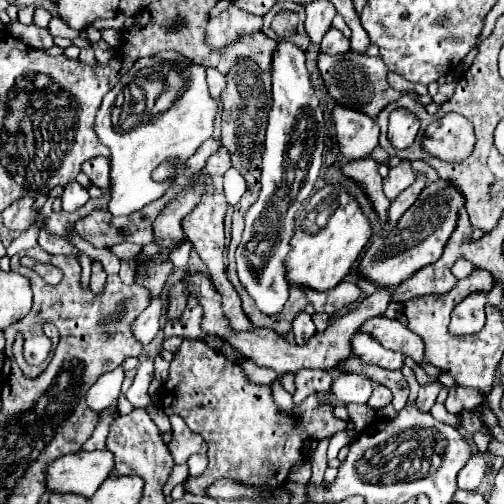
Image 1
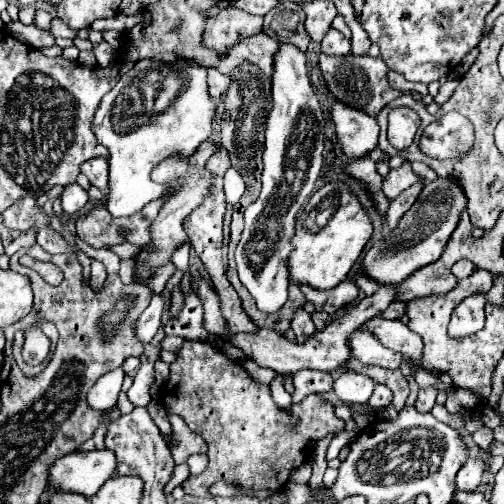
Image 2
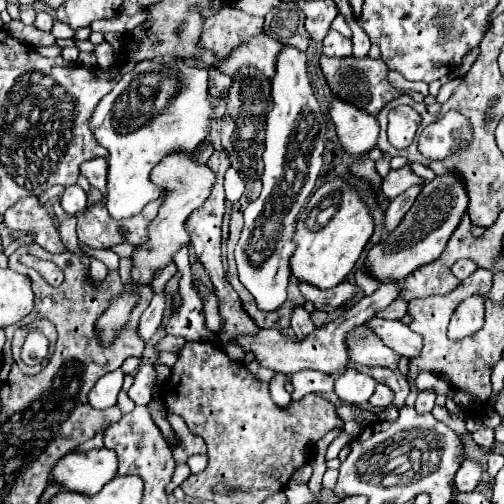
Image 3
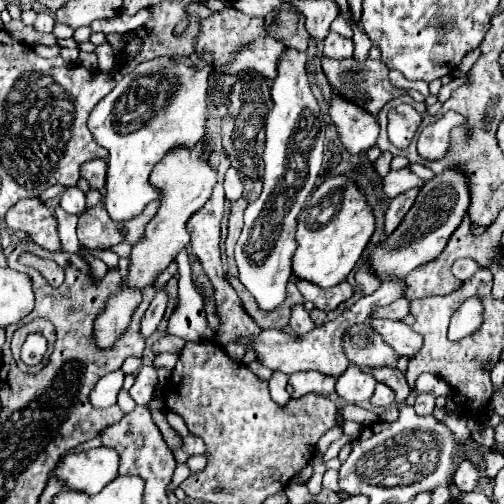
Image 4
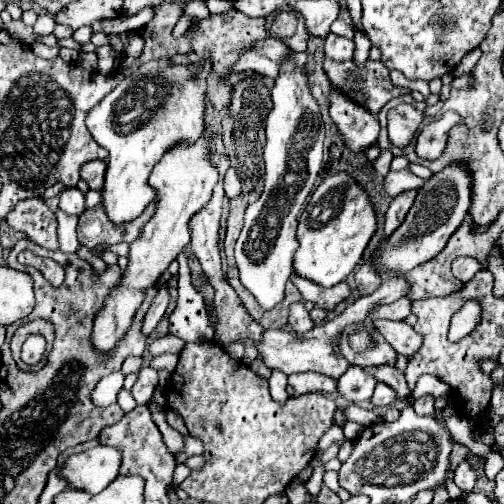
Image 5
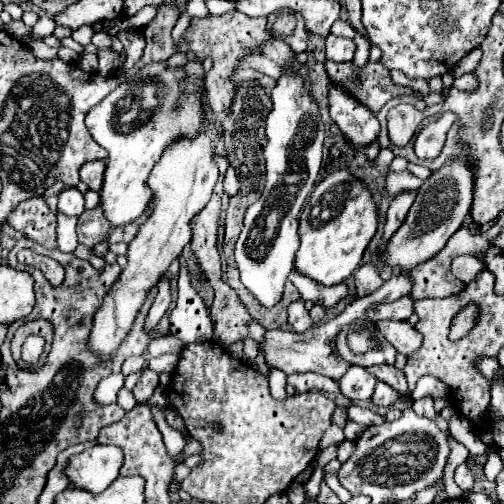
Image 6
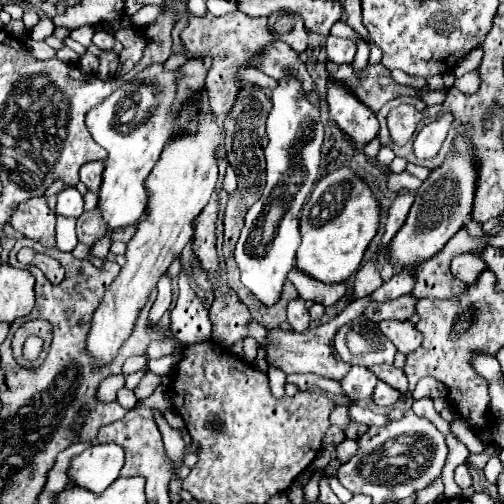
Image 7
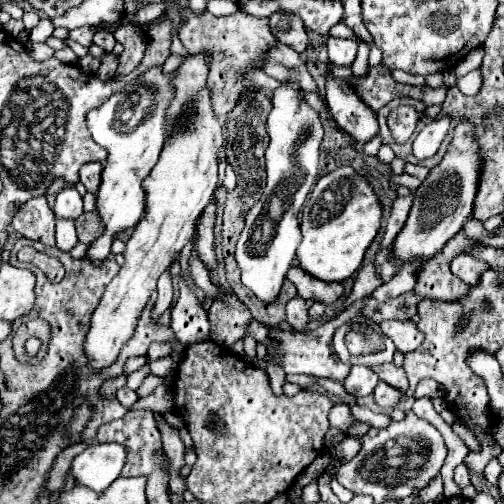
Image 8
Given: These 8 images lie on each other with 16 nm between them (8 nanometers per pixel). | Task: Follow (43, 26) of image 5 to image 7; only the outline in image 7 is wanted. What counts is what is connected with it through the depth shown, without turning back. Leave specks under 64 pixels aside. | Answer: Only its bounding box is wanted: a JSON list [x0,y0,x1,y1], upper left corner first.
[32,16,54,38]

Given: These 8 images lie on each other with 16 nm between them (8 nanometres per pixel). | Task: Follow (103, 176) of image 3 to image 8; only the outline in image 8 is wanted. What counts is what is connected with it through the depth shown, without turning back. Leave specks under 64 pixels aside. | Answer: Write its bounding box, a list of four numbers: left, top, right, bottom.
[80,162,104,192]

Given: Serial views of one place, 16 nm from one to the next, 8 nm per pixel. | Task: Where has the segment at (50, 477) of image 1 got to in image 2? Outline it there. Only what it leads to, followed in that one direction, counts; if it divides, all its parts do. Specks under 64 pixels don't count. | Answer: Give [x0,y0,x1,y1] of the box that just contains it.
[48,450,116,496]

